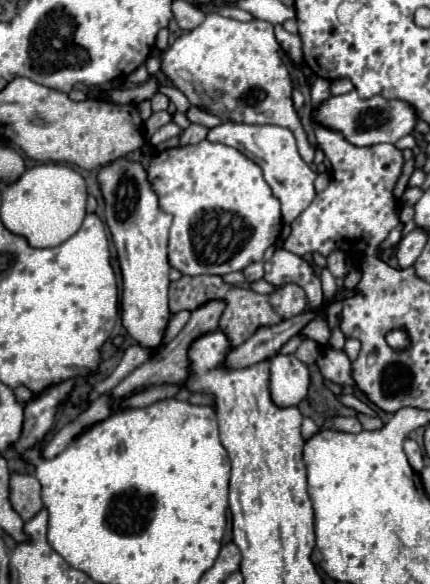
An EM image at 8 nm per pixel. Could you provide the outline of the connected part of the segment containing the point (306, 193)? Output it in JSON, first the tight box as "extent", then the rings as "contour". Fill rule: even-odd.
{"extent":[206,120,316,224],"contour":[[[228,120],[228,122],[222,122],[220,126],[210,128],[206,140],[208,142],[220,142],[220,144],[236,148],[238,152],[248,156],[248,160],[252,160],[254,164],[258,164],[262,168],[266,184],[272,188],[272,194],[282,204],[282,220],[286,224],[294,222],[310,206],[310,202],[316,198],[316,190],[314,190],[316,172],[312,172],[312,168],[298,154],[296,138],[288,128],[252,126],[252,124],[240,124],[240,122]]]}

